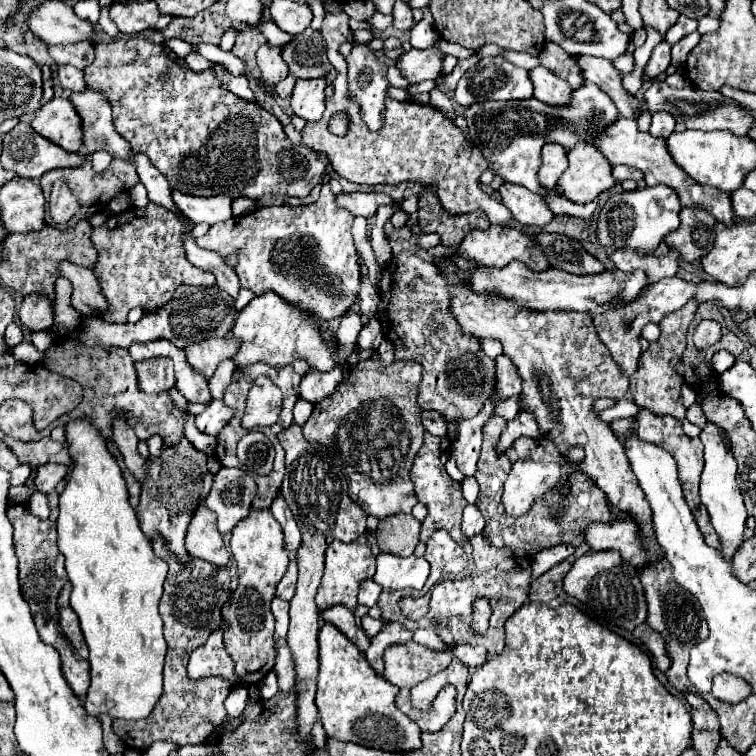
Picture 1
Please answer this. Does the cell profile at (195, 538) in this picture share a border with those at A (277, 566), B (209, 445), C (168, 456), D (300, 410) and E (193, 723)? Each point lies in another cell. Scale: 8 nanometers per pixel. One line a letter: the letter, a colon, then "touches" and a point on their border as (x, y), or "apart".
A: touches (229, 554)
B: apart
C: touches (186, 530)
D: apart
E: touches (210, 562)

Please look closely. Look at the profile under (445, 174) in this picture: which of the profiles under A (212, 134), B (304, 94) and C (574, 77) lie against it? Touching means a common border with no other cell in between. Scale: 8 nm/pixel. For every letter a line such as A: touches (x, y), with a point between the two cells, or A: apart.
A: touches (317, 151)
B: touches (321, 115)
C: apart

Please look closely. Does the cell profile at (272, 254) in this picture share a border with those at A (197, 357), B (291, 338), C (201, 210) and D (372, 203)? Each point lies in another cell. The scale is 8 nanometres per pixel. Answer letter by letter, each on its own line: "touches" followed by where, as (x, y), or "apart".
A: apart
B: touches (288, 302)
C: touches (223, 221)
D: touches (343, 207)

